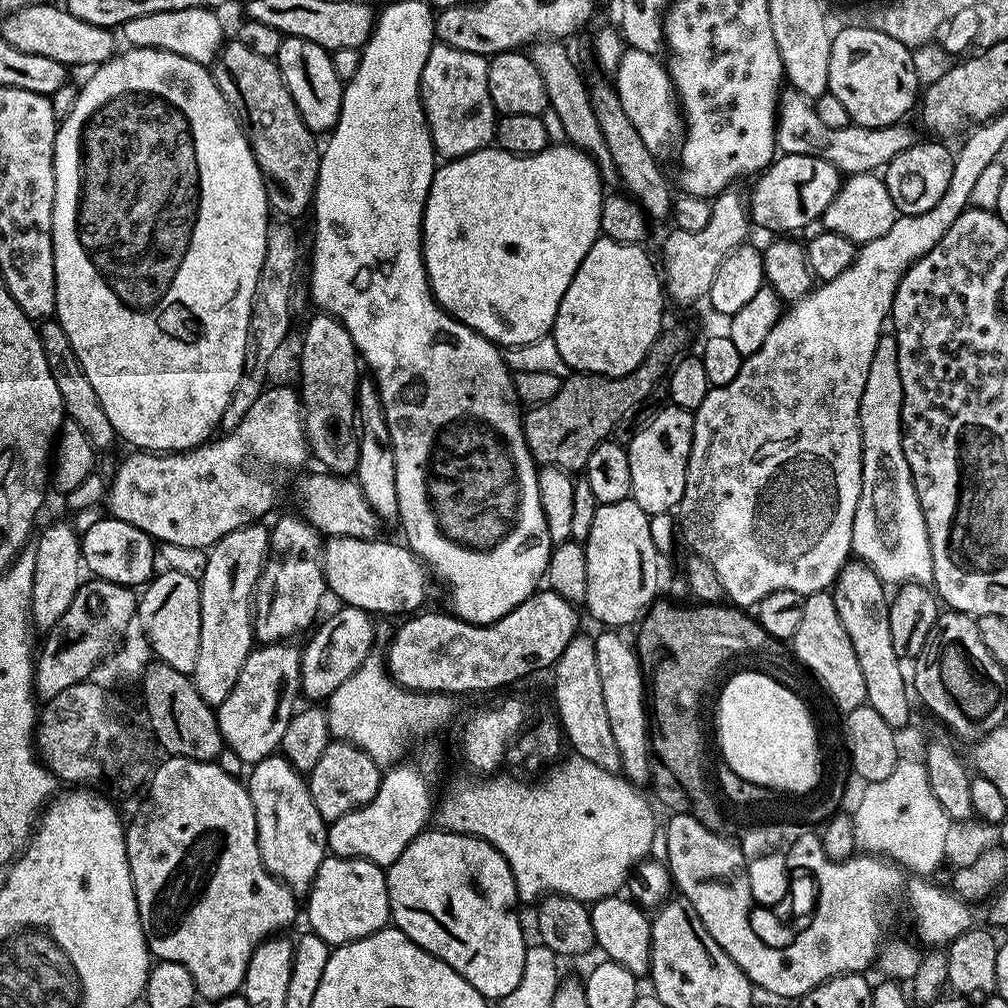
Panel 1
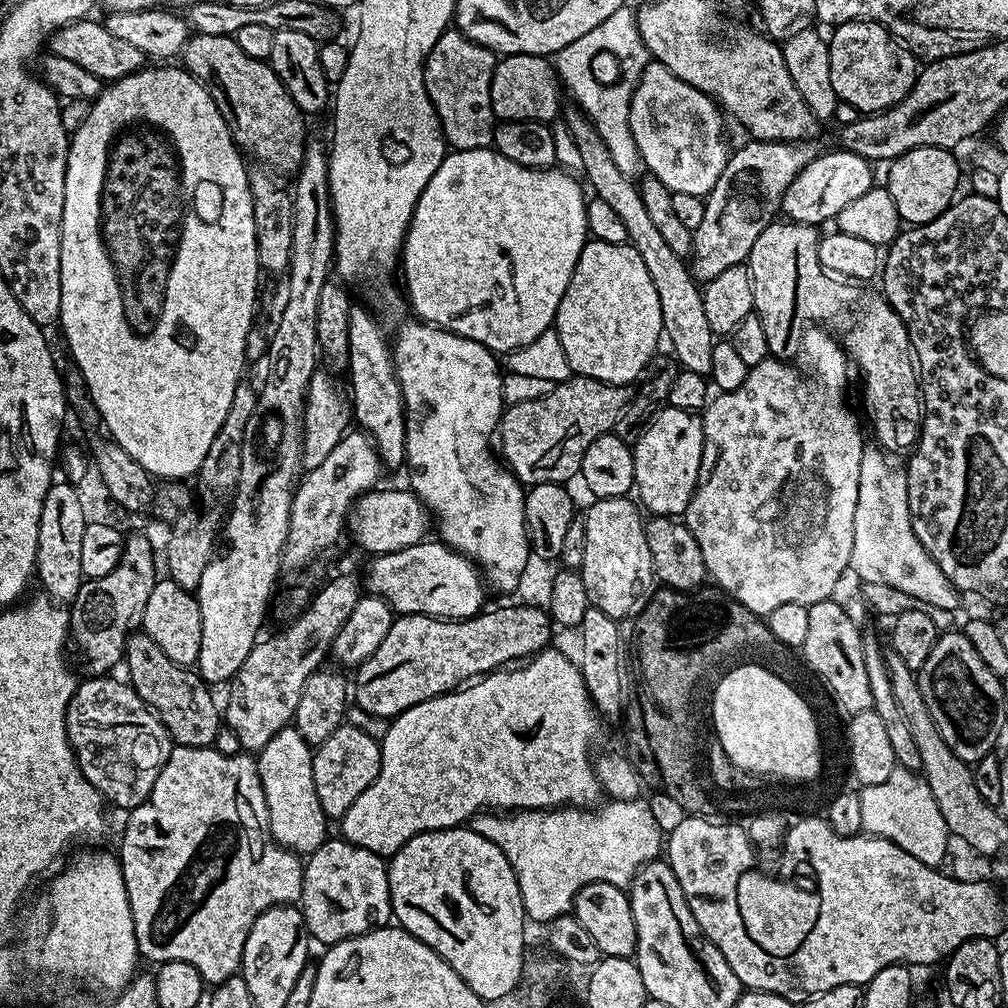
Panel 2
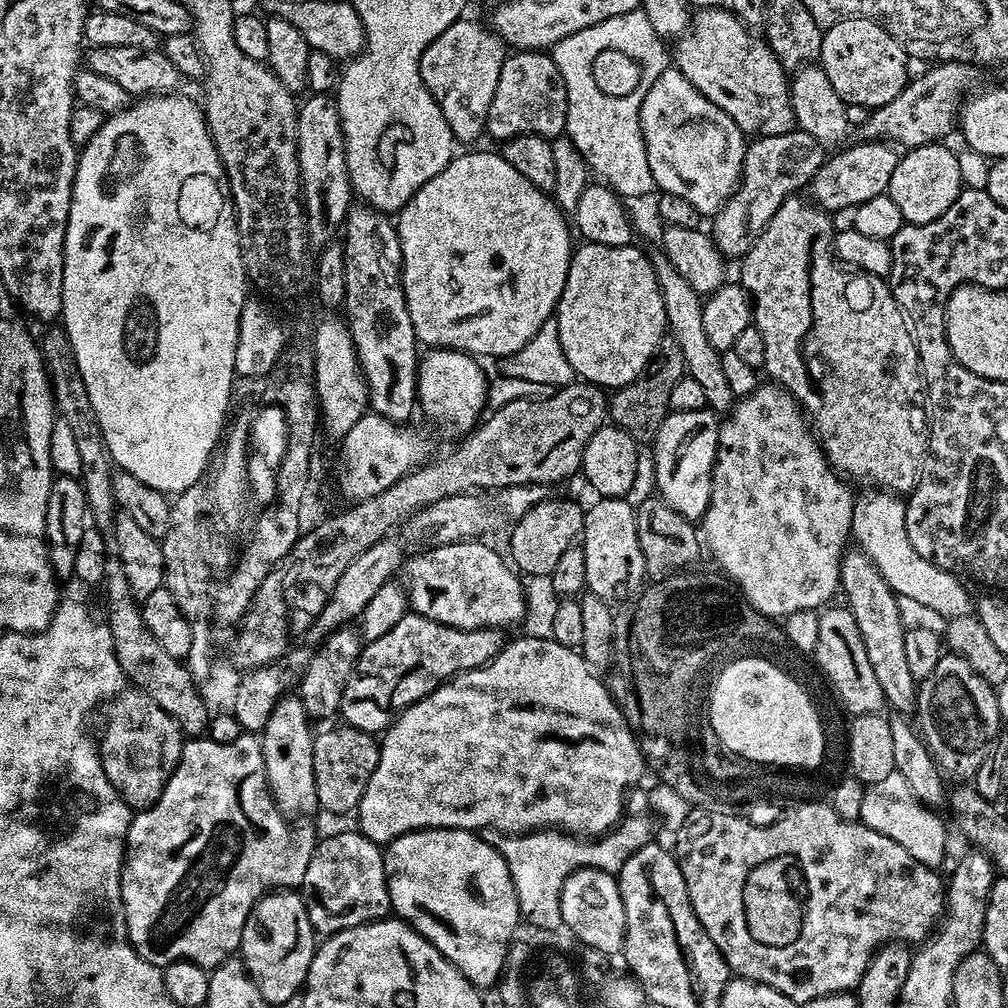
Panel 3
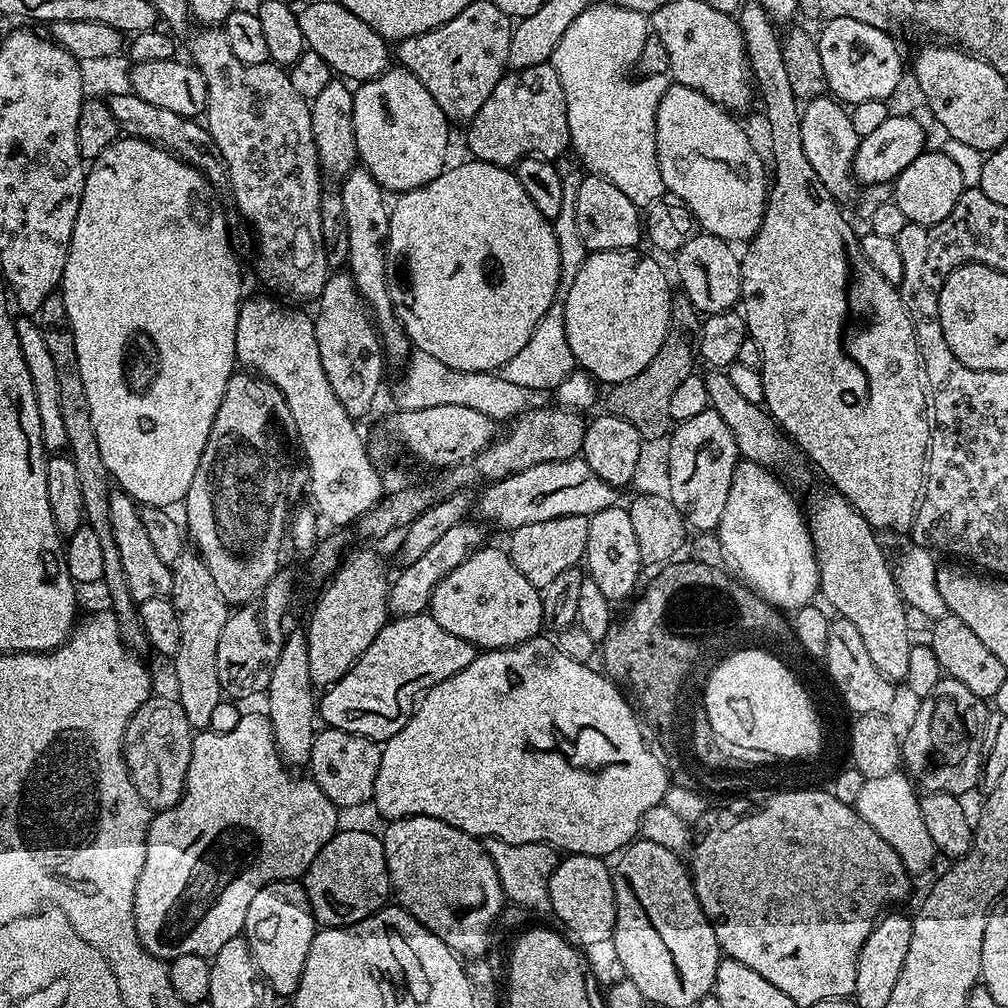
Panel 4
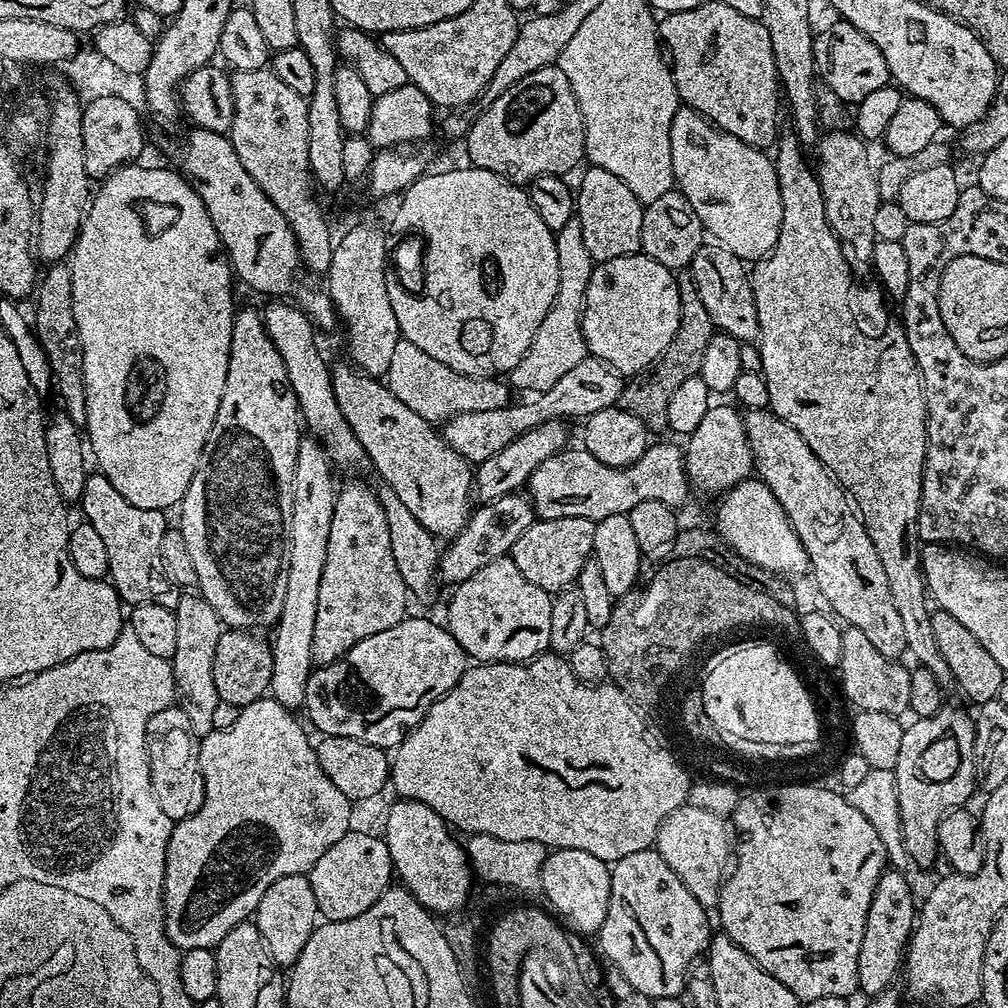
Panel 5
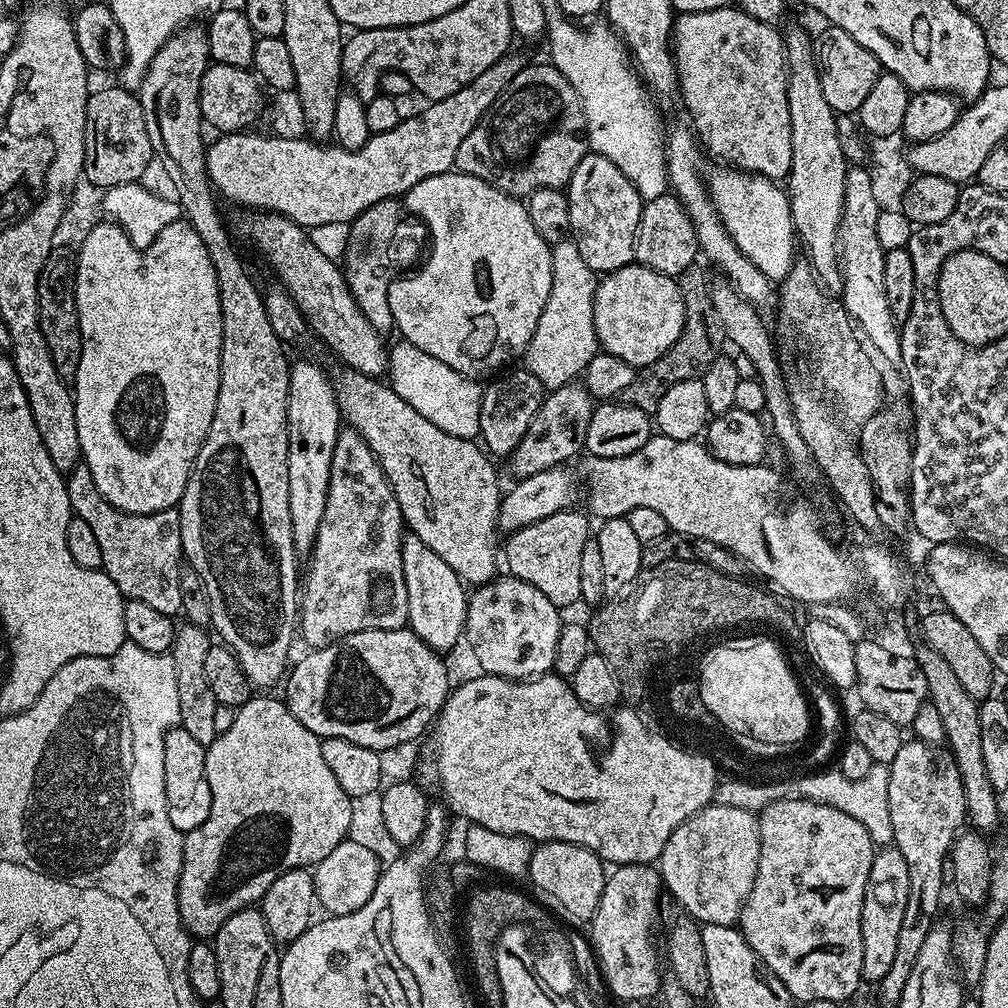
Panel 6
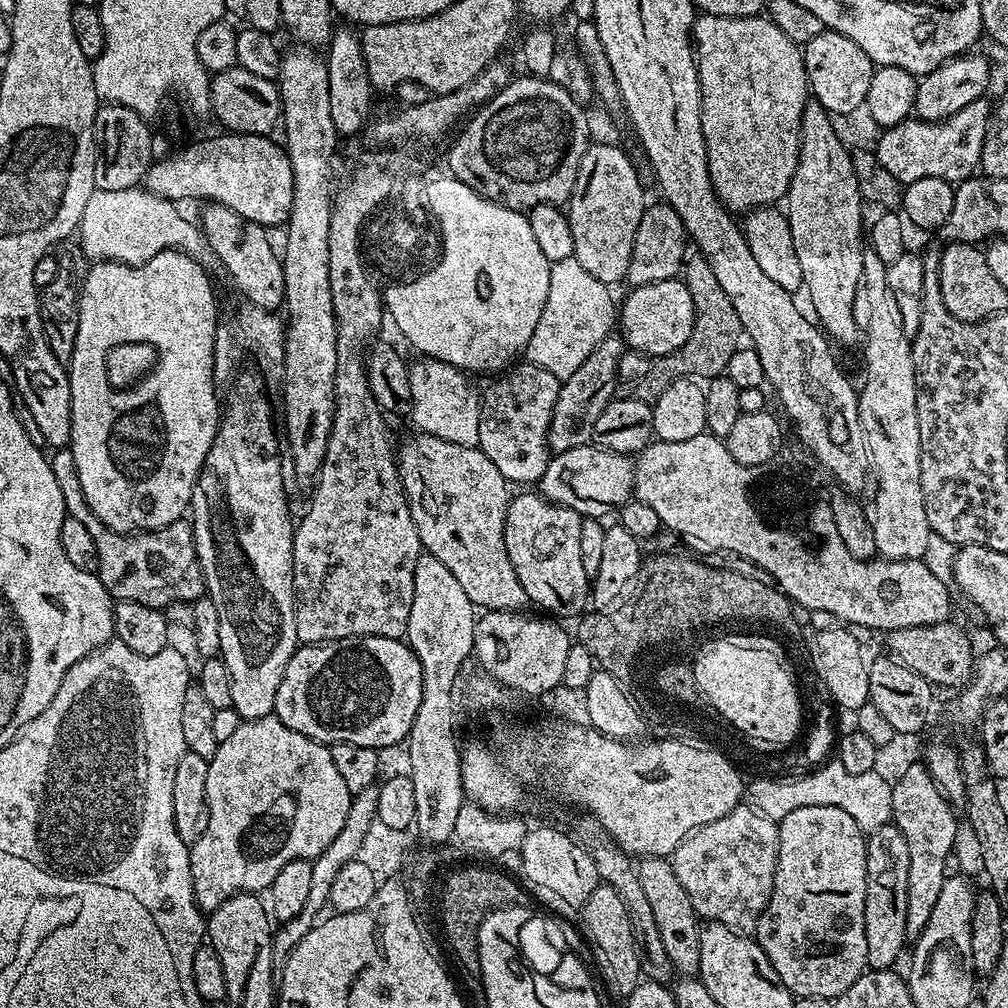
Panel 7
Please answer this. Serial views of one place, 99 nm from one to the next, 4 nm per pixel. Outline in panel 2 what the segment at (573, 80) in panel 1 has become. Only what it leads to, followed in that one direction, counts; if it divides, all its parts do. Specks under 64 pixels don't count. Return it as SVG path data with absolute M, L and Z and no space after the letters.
M575 106L565 107L562 112L562 119L567 124L570 134L574 138L574 143L578 145L578 150L582 153L582 166L584 167L582 176L586 181L587 187L593 188L595 199L607 202L614 214L618 214L618 218L622 218L622 223L626 226L626 234L628 235L628 243L634 250L638 250L638 254L642 257L642 263L646 265L646 271L650 274L650 279L654 281L654 291L658 294L658 306L662 306L662 326L664 327L664 336L672 343L671 355L674 357L677 365L685 372L693 372L699 376L711 377L710 370L710 354L712 353L712 345L714 343L714 334L710 330L710 322L706 322L706 306L704 305L704 293L701 285L695 276L692 275L692 269L686 263L685 257L674 254L674 250L670 250L670 245L662 239L662 234L654 226L654 221L650 219L650 214L646 210L646 205L642 202L642 194L640 193L637 181L631 176L622 174L622 170L618 170L618 165L614 162L614 158L610 158L610 150L606 150L606 144L602 142L602 138L592 125L592 121Z

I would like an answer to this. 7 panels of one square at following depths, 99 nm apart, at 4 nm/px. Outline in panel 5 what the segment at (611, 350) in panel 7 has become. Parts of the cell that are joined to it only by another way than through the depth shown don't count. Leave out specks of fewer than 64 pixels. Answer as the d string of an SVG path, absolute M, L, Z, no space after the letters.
M563 419L542 422L533 429L526 430L520 437L515 437L509 445L502 447L496 454L490 454L483 462L474 468L474 496L477 501L487 502L503 496L519 493L527 480L546 458L558 454L569 447L569 426Z

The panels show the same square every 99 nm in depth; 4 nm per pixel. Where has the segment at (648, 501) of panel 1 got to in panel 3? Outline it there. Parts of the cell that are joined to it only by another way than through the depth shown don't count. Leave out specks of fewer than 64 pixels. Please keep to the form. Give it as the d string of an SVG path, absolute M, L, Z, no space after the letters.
M707 407L685 412L669 411L650 445L652 472L656 475L655 491L661 500L665 500L673 510L682 514L682 518L693 522L703 521L706 506L710 506L712 471L720 445L720 426L717 413Z

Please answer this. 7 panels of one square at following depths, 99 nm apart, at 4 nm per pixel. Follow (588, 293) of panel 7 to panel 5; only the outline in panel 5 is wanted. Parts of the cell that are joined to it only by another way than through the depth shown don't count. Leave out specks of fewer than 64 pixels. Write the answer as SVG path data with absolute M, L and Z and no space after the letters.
M574 218L562 226L556 233L556 249L558 250L558 294L554 298L554 306L542 318L534 338L530 342L530 350L507 373L506 380L513 389L521 388L526 394L544 393L564 377L578 362L588 356L588 347L582 338L580 311L584 308L584 291L594 267L590 250L586 250L586 242L582 242L582 226Z

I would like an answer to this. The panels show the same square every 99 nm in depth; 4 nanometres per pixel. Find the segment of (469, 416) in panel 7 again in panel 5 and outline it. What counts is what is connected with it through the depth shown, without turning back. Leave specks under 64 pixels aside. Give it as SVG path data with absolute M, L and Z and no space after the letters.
M400 339L390 357L390 370L386 374L386 385L410 410L431 422L445 422L452 416L471 411L498 410L510 404L510 388L503 379L490 376L467 376L450 370L438 358L430 358L414 346L414 342Z

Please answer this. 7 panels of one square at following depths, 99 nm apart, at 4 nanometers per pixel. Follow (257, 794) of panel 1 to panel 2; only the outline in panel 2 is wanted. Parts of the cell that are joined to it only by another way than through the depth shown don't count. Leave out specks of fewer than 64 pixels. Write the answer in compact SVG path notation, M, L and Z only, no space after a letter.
M289 726L278 730L278 734L274 734L274 738L270 738L270 742L266 742L266 746L261 748L255 757L256 769L266 798L268 830L277 844L297 854L311 854L314 850L318 850L318 846L322 846L330 836L328 832L330 817L322 810L322 802L318 802L318 790L314 790L312 754L313 749L304 741L302 734L298 734L296 727Z

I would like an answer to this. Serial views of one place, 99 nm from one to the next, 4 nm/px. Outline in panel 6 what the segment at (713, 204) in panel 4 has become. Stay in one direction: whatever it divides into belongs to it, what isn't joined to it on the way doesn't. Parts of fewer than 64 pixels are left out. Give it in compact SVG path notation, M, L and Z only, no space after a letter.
M716 166L706 183L718 210L718 218L722 218L726 234L734 238L734 246L738 246L738 250L742 250L742 254L750 258L750 262L754 262L754 266L758 266L769 280L781 282L786 279L798 256L798 237L792 224L792 207L787 191L768 176L731 166Z

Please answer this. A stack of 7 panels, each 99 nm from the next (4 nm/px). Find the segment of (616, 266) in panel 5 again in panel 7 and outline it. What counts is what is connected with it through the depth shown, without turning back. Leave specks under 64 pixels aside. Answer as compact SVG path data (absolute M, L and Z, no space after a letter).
M683 279L637 284L631 291L624 305L621 303L618 308L618 332L625 345L649 358L678 350L678 346L690 338L690 330L694 330L696 321L694 298L690 298L690 290L686 290Z

